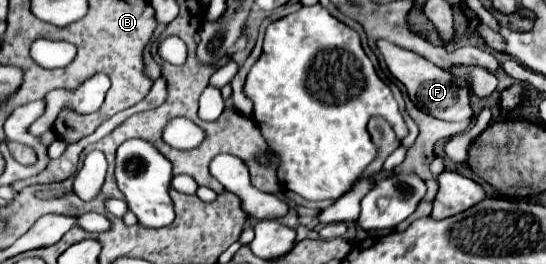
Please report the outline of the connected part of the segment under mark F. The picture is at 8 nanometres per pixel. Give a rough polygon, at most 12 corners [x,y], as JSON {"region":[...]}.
{"region":[[380,41],[388,71],[418,109],[442,121],[472,117],[466,81]]}

